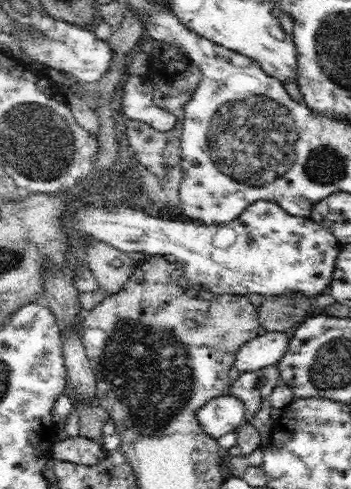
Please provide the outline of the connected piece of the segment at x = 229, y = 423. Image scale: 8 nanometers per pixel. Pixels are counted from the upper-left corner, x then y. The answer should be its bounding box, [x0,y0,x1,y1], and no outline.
[196,395,244,440]

